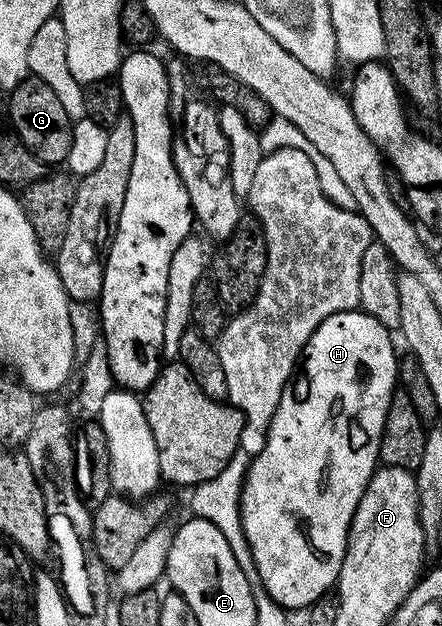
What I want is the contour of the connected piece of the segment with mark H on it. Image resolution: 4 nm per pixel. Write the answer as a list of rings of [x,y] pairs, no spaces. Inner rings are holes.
[[[356,310],[342,312],[325,318],[305,342],[303,354],[298,365],[291,374],[291,380],[281,394],[281,402],[277,406],[277,414],[273,414],[273,422],[267,431],[265,446],[261,454],[250,457],[247,465],[247,476],[244,478],[243,489],[240,491],[240,520],[244,528],[245,538],[252,550],[252,558],[259,574],[262,588],[273,597],[285,610],[302,608],[307,610],[320,598],[326,597],[327,588],[334,589],[339,582],[339,571],[347,549],[347,535],[351,529],[351,519],[357,510],[357,502],[361,502],[361,494],[365,494],[365,486],[380,463],[379,443],[382,441],[382,430],[386,426],[386,412],[389,410],[391,397],[397,391],[399,365],[395,356],[395,344],[391,341],[392,329],[381,326],[377,318],[368,312]]]

